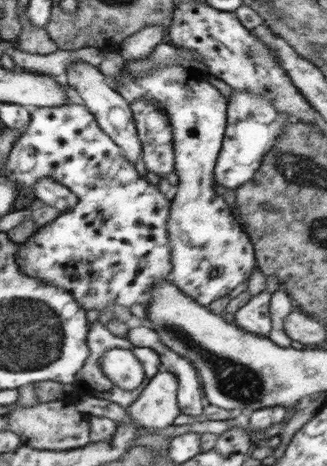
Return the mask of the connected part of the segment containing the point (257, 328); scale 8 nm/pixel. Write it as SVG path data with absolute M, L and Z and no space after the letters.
M267 291L252 296L248 303L234 314L234 323L246 333L256 333L256 335L268 337L268 333L272 329L270 300L271 293Z

